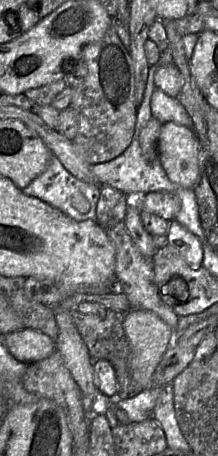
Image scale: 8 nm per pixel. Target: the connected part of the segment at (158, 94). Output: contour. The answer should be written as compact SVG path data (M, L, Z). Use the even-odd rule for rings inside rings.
M157 87L151 97L151 111L153 118L162 124L174 123L194 130L192 119L178 99L169 97Z

